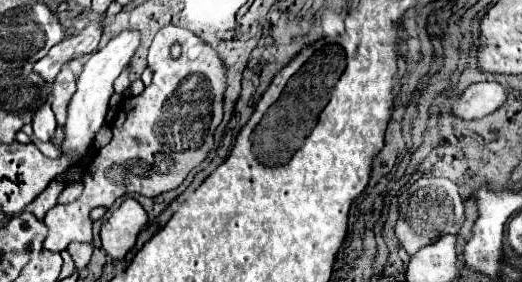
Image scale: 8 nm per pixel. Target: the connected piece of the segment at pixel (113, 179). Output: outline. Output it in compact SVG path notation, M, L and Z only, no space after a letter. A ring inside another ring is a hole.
M168 24L152 36L150 50L146 52L147 67L152 70L152 84L142 94L124 100L112 122L112 142L100 148L88 166L82 180L82 196L72 204L54 206L46 212L48 236L42 242L44 250L62 252L72 242L92 244L92 208L112 206L116 198L126 194L158 196L174 190L208 156L214 144L214 130L222 122L222 96L226 88L224 64L220 64L218 54L206 42L200 42L196 34ZM172 44L182 48L176 59L171 57Z

